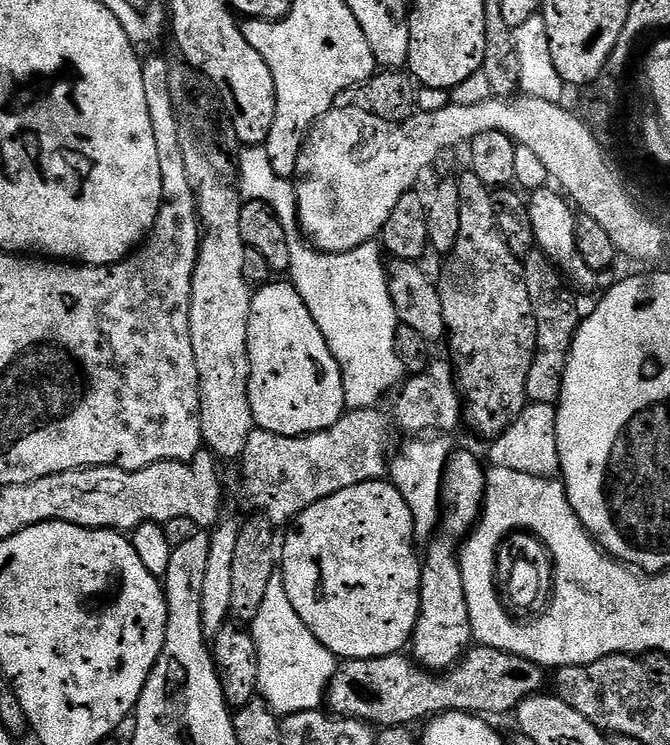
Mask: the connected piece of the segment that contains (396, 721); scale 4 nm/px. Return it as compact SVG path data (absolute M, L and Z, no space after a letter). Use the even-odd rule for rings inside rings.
M483 646L468 648L455 667L440 675L417 666L404 654L344 660L328 684L326 708L341 718L363 720L377 729L412 726L415 720L423 721L441 712L471 712L493 718L503 712L515 713L527 696L537 695L543 689L544 676L545 669L539 664Z

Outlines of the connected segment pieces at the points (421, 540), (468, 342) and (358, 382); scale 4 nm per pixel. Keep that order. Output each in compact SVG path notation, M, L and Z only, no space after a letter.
M449 437L412 438L409 444L400 448L400 453L390 460L390 483L406 498L406 506L410 506L411 517L414 518L414 532L417 545L423 549L431 546L435 530L439 525L442 513L441 488L445 466L454 451Z
M470 170L463 172L456 180L459 191L458 240L447 257L444 273L438 276L438 287L442 298L442 318L446 318L446 336L450 342L449 357L461 394L465 423L486 440L493 440L517 420L528 403L526 381L536 357L537 320L530 290L526 290L521 257L514 255L510 246L506 246L506 238L498 226L492 190Z
M304 242L293 243L290 250L290 266L287 275L298 290L306 310L318 322L330 354L342 370L342 382L346 390L345 405L353 408L376 408L379 400L388 391L395 389L405 375L402 362L396 353L396 329L398 321L394 302L388 293L388 274L386 256L379 243L363 244L349 252L319 252Z

